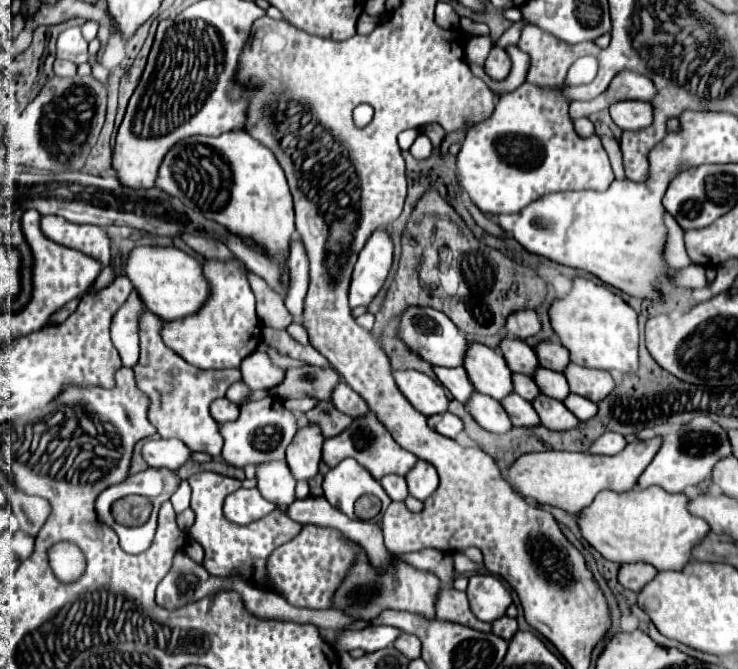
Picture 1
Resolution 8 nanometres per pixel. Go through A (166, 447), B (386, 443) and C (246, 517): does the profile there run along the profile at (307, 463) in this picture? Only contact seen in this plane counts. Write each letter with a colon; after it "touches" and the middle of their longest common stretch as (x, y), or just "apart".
A: apart
B: touches (321, 448)
C: apart

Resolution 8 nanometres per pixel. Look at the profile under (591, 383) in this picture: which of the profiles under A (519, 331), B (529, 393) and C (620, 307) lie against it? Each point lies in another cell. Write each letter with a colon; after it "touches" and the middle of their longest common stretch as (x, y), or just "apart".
A: apart
B: apart
C: touches (578, 364)

